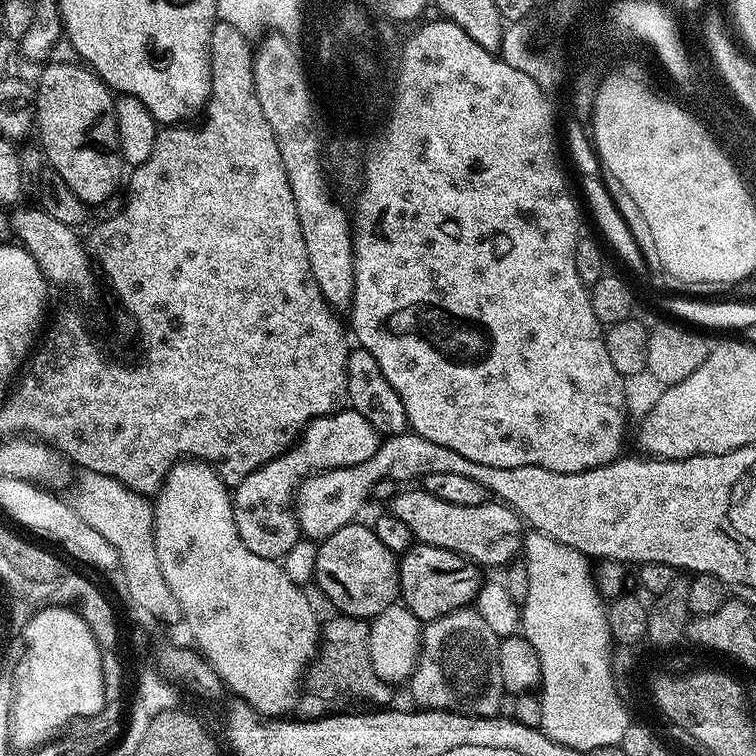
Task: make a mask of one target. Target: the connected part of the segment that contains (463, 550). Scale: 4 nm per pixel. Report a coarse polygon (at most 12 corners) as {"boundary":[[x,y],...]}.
{"boundary":[[423,488],[391,513],[421,544],[477,567],[511,563],[524,524],[508,505],[456,506]]}

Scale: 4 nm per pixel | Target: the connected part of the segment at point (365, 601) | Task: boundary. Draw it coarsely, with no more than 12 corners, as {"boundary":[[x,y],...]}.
{"boundary":[[375,527],[334,530],[314,584],[337,613],[376,617],[400,596]]}

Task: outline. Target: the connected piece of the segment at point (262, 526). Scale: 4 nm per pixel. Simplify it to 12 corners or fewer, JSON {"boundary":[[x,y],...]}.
{"boundary":[[362,414],[317,416],[231,497],[246,550],[275,561],[302,538],[294,507],[319,472],[366,462]]}

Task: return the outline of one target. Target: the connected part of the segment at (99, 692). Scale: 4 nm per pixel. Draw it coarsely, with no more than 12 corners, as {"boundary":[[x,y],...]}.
{"boundary":[[72,606],[25,626],[12,725],[31,750],[103,710],[96,633]]}

